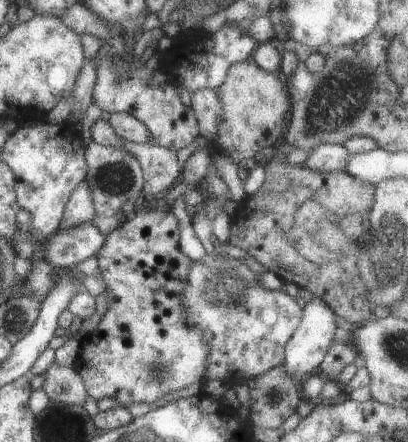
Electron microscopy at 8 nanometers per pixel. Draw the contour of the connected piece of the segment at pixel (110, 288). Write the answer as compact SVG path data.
M159 209L150 210L143 213L135 213L129 215L127 218L123 218L118 228L115 228L110 234L106 236L105 243L100 249L100 252L96 255L97 265L99 265L99 271L103 278L106 290L109 292L110 302L108 310L103 313L103 318L99 320L97 328L86 336L85 343L81 346L80 355L77 358L79 366L77 366L77 375L81 378L84 385L86 394L88 397L93 398L94 401L98 401L103 398L114 398L120 405L141 403L150 404L156 399L160 398L163 394L175 391L183 388L190 383L201 383L202 373L206 366L206 345L200 338L200 333L196 329L191 329L186 326L184 320L184 311L180 306L180 297L182 294L182 288L186 282L186 275L188 272L189 264L191 260L183 256L178 250L178 225L175 220L175 216L170 210Z

